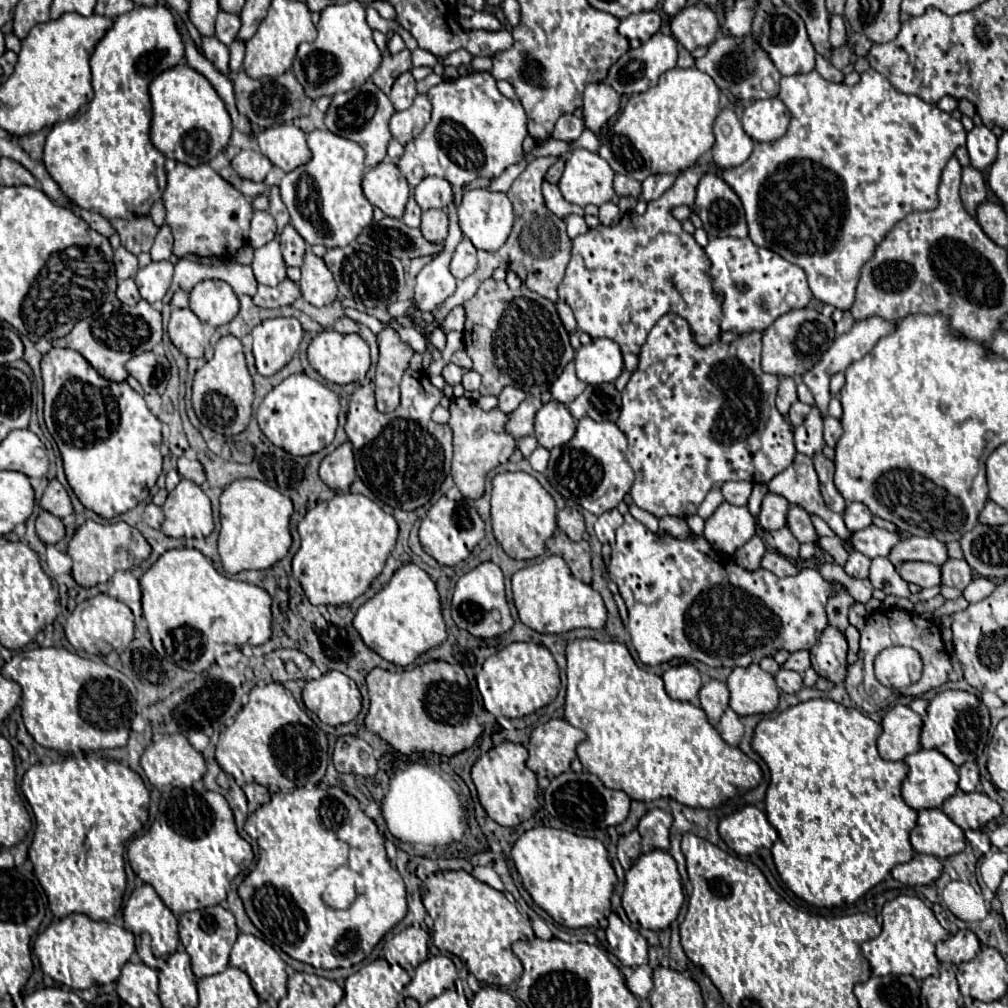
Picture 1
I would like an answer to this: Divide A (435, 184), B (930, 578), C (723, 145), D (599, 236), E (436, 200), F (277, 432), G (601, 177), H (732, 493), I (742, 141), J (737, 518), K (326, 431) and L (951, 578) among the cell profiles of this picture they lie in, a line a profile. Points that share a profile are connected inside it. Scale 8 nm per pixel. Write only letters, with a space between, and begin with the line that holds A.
A E
B
C I
D
F K
G
H
J
L

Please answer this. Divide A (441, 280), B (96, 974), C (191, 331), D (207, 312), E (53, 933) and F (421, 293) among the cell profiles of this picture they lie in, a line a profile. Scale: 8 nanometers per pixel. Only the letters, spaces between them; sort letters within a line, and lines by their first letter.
A F
B E
C
D

